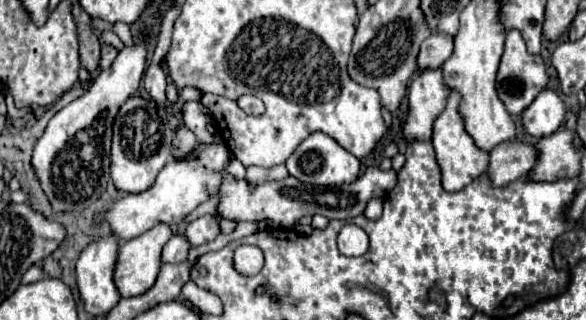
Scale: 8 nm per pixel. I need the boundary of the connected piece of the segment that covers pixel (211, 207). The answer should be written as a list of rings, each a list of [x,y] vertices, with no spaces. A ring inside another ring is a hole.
[[[210,198],[210,200],[206,200],[204,204],[200,204],[200,206],[186,218],[186,222],[192,222],[192,220],[204,216],[204,214],[210,214],[210,216],[216,216],[218,220],[222,220],[222,216],[218,214],[218,198]]]

